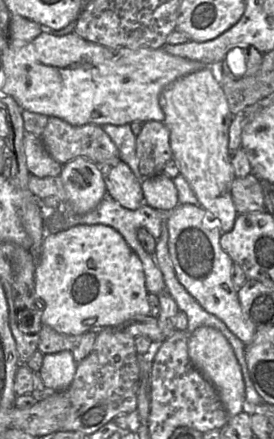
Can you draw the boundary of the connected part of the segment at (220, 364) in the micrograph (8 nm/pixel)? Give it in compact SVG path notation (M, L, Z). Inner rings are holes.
M209 326L195 329L188 336L188 355L195 369L217 391L228 416L243 412L245 384L242 371L233 349L224 335L219 330Z

